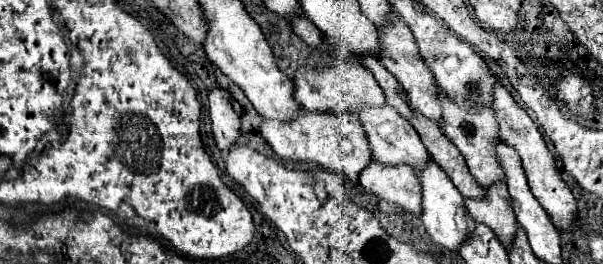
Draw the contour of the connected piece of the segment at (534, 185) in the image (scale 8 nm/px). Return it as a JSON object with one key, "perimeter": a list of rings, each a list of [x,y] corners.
{"perimeter":[[[496,77],[496,85],[494,85],[494,115],[500,123],[500,135],[506,141],[506,145],[514,147],[520,153],[526,177],[528,177],[528,185],[530,191],[534,193],[534,197],[538,199],[538,203],[546,209],[546,213],[550,215],[550,221],[554,223],[556,229],[560,231],[570,231],[578,219],[578,209],[576,209],[576,201],[572,197],[570,187],[564,183],[564,179],[560,177],[560,169],[556,165],[554,155],[548,151],[546,141],[542,137],[542,133],[538,131],[536,123],[530,119],[530,115],[512,99],[512,95],[502,87],[500,79]]]}

